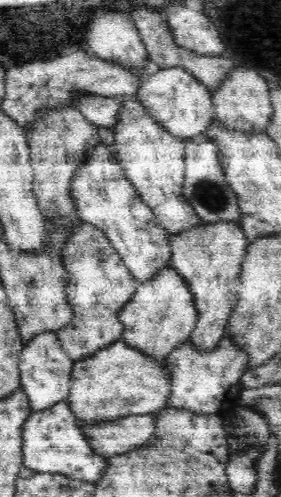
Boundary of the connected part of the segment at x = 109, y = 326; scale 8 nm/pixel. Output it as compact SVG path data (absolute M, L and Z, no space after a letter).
M81 221L73 229L70 239L63 247L62 259L67 274L69 274L66 285L67 304L73 311L73 317L69 325L57 331L58 339L63 350L67 350L68 355L74 359L74 362L83 361L83 358L91 357L92 353L122 338L124 326L118 319L118 312L131 301L133 294L136 293L136 289L139 287L139 282L135 280L119 252L115 251L114 245L111 245L106 233L87 222Z

